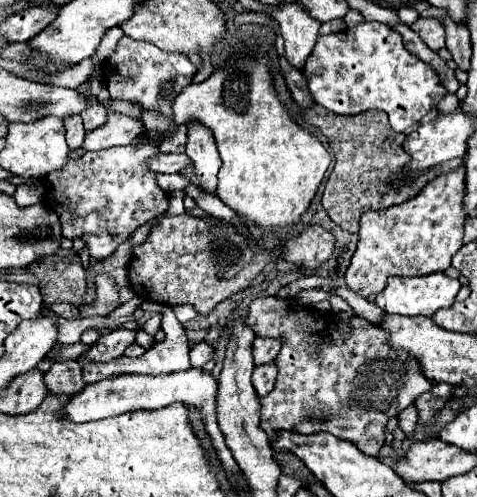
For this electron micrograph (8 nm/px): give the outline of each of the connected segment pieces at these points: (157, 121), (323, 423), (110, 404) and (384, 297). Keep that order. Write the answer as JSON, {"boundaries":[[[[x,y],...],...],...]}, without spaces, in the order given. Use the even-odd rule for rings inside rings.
{"boundaries":[[[[125,35],[117,43],[115,53],[105,61],[103,73],[105,73],[103,79],[105,79],[111,99],[129,101],[129,103],[135,103],[137,107],[141,107],[139,121],[143,123],[143,127],[149,133],[155,131],[157,135],[163,135],[163,139],[165,139],[177,127],[177,123],[173,121],[171,103],[193,81],[197,67],[181,53],[161,51],[159,47],[153,47],[153,43],[133,41]]],[[[257,297],[249,303],[245,325],[253,329],[257,337],[283,339],[281,351],[275,357],[277,381],[275,389],[261,399],[261,429],[275,439],[279,429],[297,431],[301,435],[311,433],[331,433],[339,439],[357,443],[365,455],[377,457],[385,443],[385,425],[389,417],[397,417],[405,407],[409,407],[417,395],[429,391],[433,385],[423,375],[421,363],[409,355],[409,351],[397,351],[389,343],[389,331],[377,327],[357,315],[349,319],[351,333],[343,339],[337,317],[333,313],[321,313],[309,307],[295,305],[293,299],[283,297]]],[[[189,369],[189,371],[179,371],[179,373],[169,373],[169,375],[119,375],[113,379],[103,379],[93,385],[85,385],[83,391],[75,393],[69,403],[61,409],[61,415],[73,423],[87,423],[87,421],[99,421],[107,417],[115,417],[127,411],[137,411],[137,409],[161,409],[167,407],[175,401],[191,405],[201,409],[205,429],[211,435],[213,449],[219,455],[221,467],[227,473],[227,477],[237,477],[241,475],[229,447],[225,445],[225,437],[217,425],[217,413],[215,413],[215,397],[217,397],[217,383],[211,377],[211,373],[205,373],[201,369]]],[[[433,273],[427,277],[409,277],[409,279],[401,279],[401,277],[391,277],[387,281],[387,287],[377,295],[375,303],[393,315],[425,315],[425,317],[433,317],[433,313],[437,309],[443,307],[451,307],[455,301],[455,295],[459,293],[461,283],[457,279],[447,277],[445,273]]]]}

